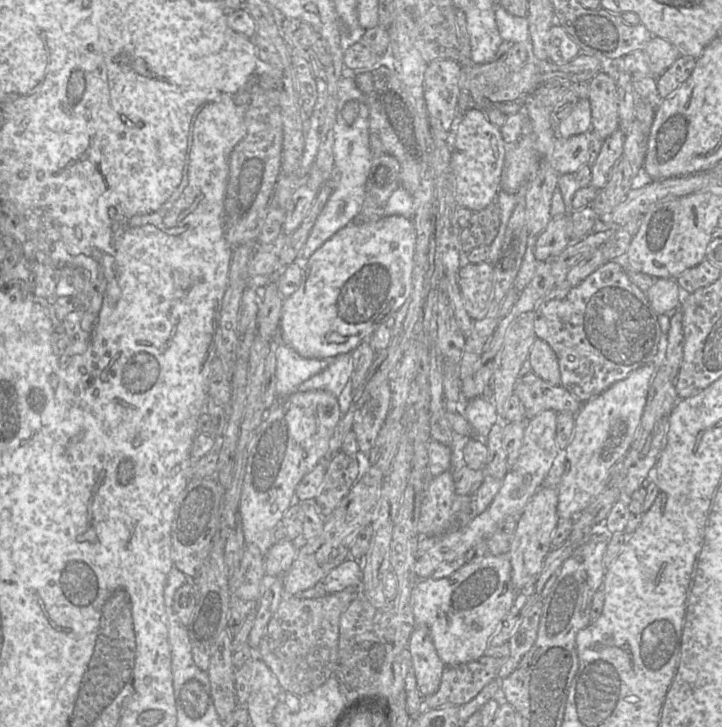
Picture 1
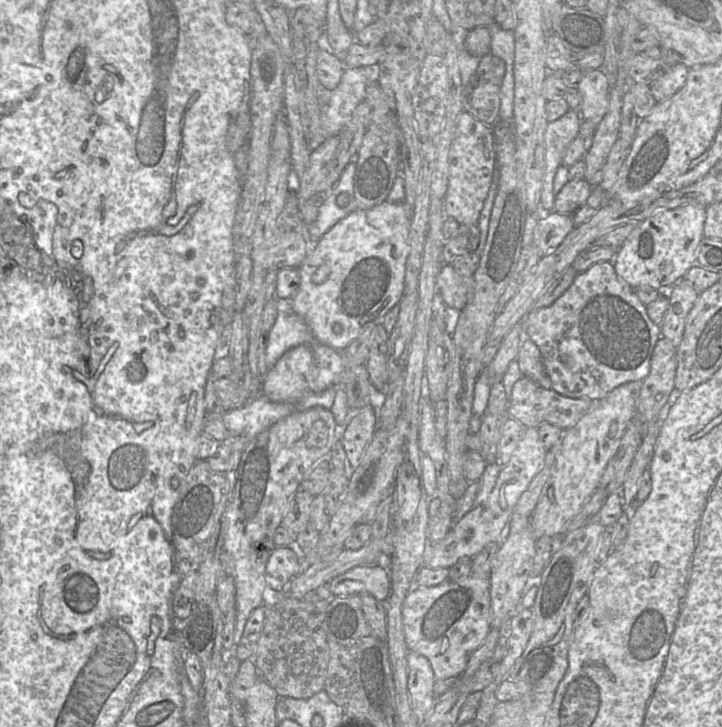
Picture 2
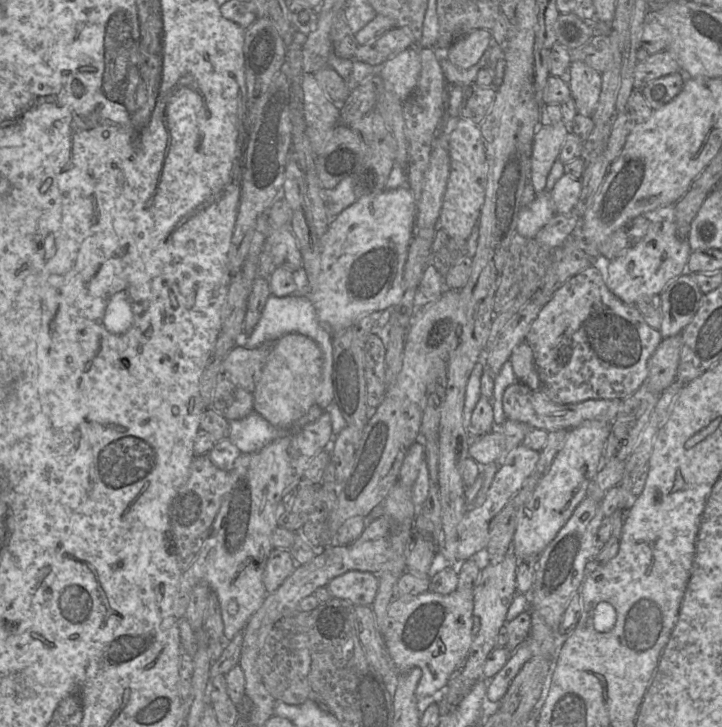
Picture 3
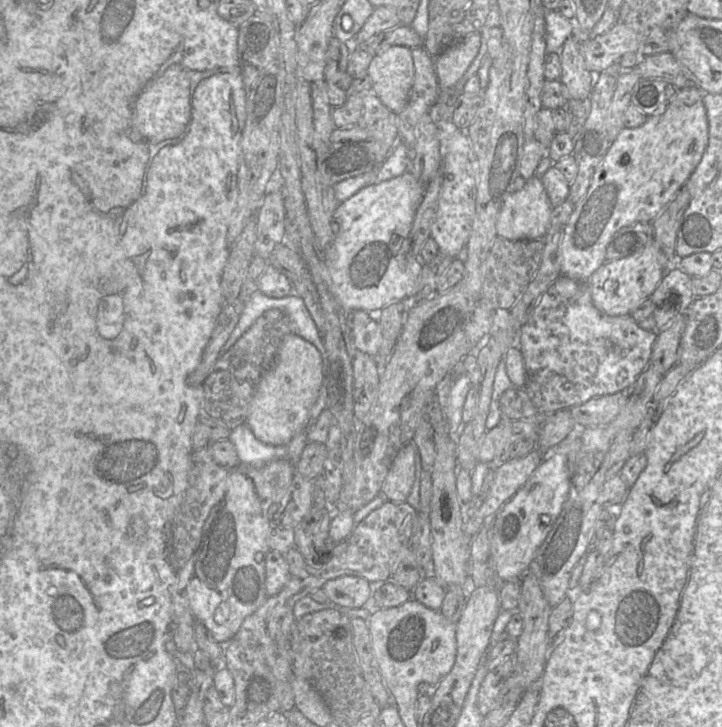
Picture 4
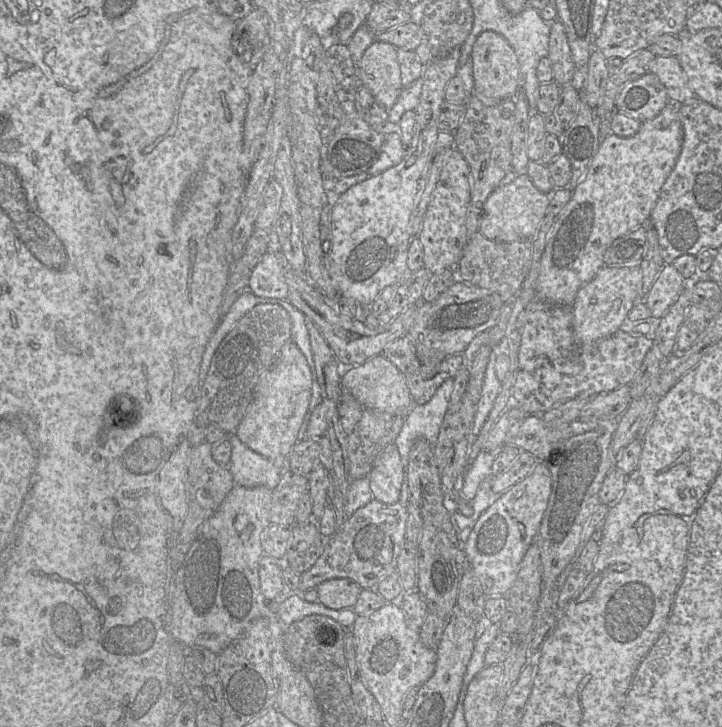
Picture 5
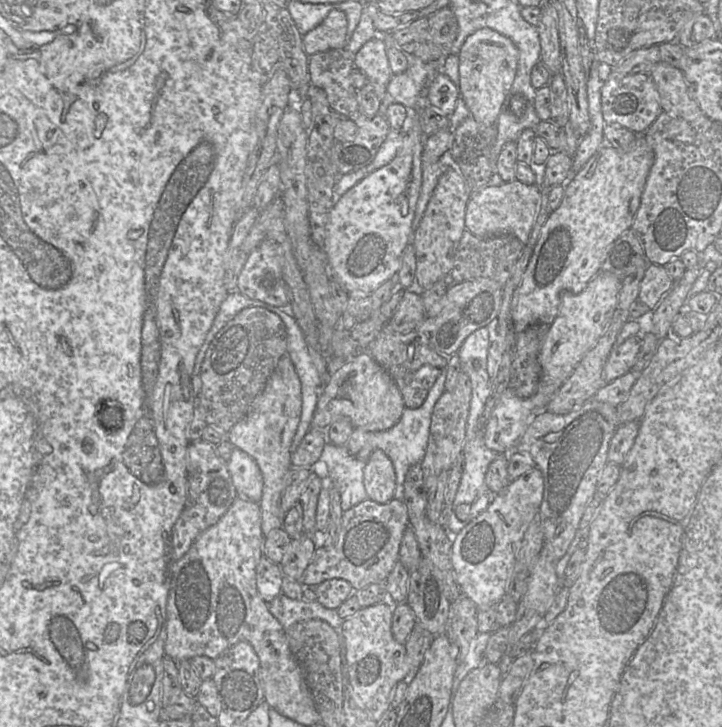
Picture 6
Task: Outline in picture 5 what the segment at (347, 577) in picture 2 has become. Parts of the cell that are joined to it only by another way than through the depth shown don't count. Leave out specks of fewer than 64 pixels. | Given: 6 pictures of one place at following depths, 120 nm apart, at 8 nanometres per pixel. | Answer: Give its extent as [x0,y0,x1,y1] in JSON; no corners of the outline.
[316,578,362,610]

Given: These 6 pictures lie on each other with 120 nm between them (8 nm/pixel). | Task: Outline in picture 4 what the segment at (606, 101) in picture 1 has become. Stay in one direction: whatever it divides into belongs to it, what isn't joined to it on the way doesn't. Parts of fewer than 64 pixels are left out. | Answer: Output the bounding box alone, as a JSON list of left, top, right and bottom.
[559,37,595,99]

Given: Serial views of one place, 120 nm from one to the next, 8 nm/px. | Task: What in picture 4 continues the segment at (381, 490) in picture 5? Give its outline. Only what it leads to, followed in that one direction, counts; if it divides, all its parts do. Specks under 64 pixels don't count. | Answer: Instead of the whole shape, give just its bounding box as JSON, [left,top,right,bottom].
[381,443,416,503]

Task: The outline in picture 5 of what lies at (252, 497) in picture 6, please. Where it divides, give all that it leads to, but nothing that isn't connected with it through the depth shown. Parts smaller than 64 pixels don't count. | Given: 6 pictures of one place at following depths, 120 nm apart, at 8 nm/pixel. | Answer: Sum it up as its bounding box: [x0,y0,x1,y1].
[227,434,289,490]

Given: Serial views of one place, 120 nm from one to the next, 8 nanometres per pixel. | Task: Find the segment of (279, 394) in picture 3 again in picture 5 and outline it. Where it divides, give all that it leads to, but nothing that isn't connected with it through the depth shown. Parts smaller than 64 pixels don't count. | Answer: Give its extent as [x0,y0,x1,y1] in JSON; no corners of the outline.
[235,340,312,466]

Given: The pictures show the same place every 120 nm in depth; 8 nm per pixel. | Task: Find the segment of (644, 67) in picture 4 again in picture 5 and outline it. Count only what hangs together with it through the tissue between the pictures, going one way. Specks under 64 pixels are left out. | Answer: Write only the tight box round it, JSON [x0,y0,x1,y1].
[649,56,698,104]

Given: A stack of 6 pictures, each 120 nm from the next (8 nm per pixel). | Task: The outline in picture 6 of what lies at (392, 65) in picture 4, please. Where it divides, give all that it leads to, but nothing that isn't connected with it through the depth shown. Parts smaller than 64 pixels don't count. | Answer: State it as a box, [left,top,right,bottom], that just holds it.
[353,35,394,86]

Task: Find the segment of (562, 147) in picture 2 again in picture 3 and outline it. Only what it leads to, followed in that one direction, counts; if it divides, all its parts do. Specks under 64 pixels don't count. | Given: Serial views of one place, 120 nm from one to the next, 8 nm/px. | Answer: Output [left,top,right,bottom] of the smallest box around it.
[530,121,569,194]

